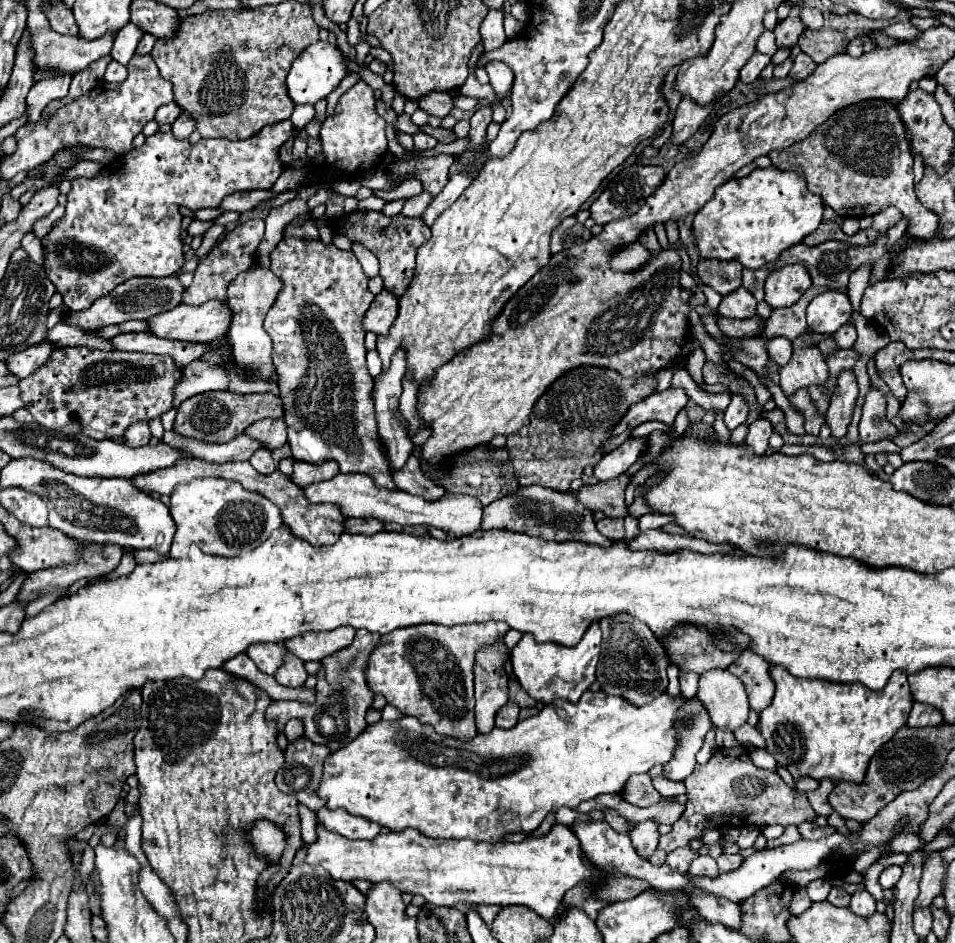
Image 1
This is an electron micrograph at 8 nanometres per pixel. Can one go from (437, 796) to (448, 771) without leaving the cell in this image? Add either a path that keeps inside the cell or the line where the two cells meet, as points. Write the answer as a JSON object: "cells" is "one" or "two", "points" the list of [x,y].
{"cells":"one","points":[[439,783]]}

